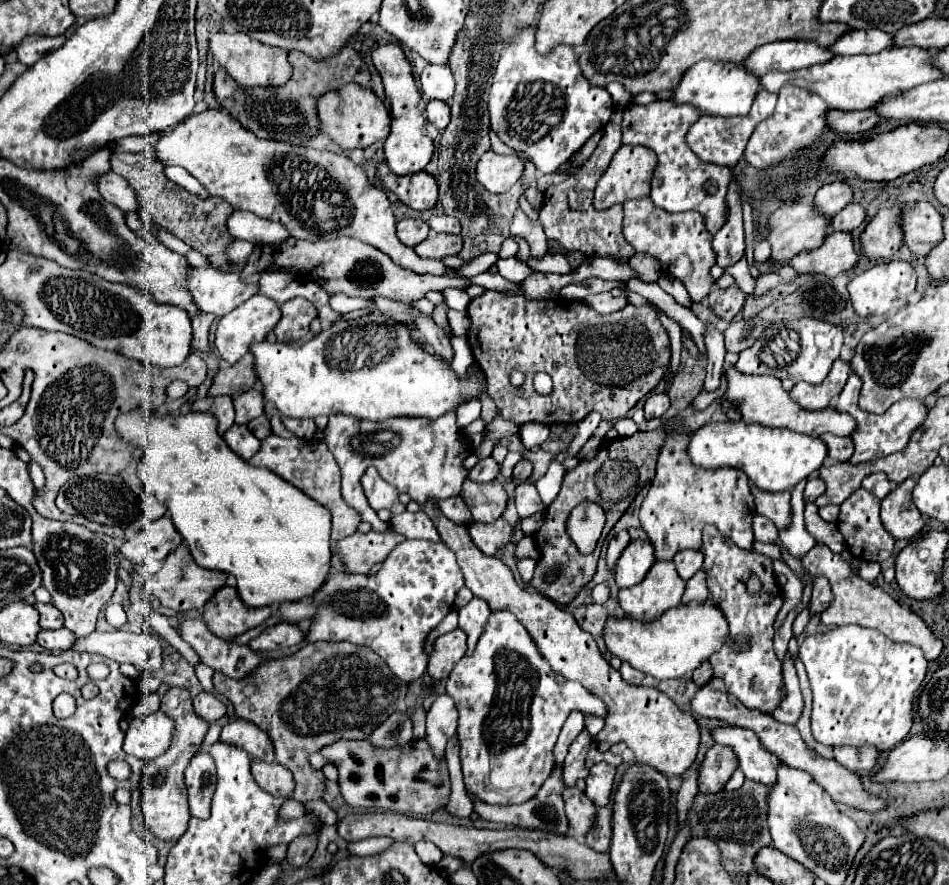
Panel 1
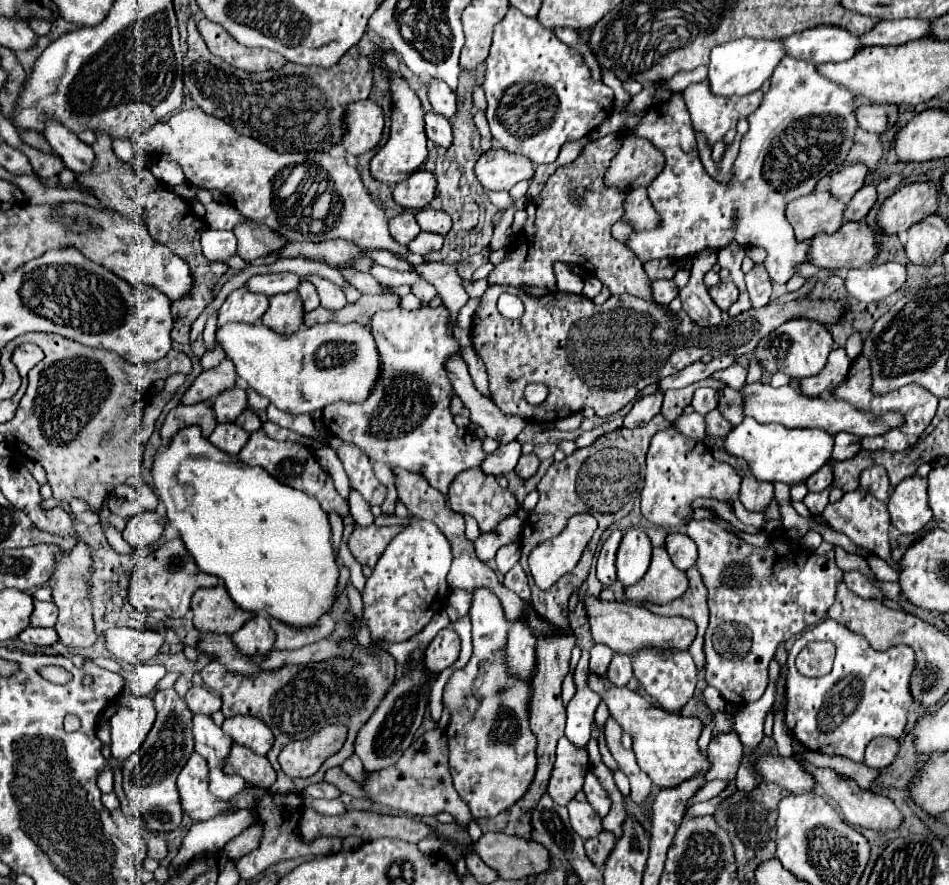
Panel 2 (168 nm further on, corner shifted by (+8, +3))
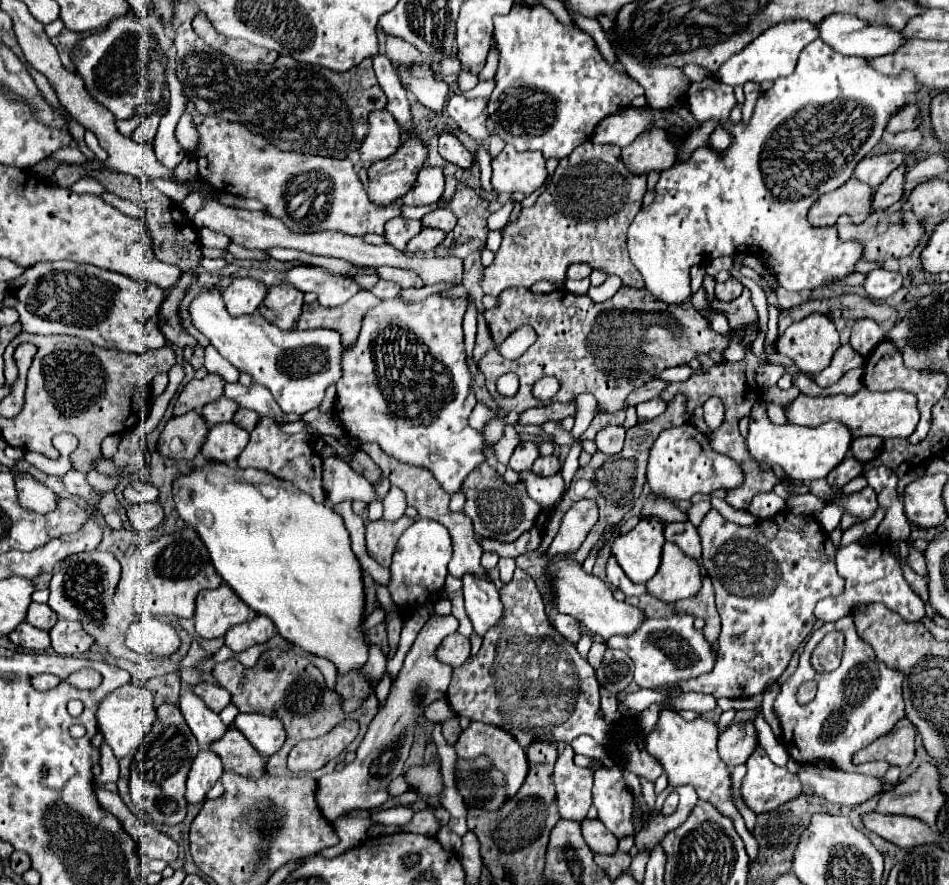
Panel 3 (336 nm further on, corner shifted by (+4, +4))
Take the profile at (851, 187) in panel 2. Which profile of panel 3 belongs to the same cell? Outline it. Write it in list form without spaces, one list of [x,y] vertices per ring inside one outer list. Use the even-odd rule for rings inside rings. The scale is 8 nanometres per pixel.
[[[892,151],[892,153],[880,153],[880,155],[868,155],[864,157],[856,169],[854,169],[854,179],[866,185],[880,185],[890,171],[894,171],[902,163],[902,153]]]

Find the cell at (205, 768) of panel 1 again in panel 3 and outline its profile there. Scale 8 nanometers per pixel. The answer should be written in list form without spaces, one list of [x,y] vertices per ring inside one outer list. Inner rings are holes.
[[[200,751],[198,757],[194,759],[188,781],[186,781],[186,799],[188,803],[202,803],[206,793],[212,789],[212,785],[220,779],[222,775],[222,761],[216,757],[212,751]]]

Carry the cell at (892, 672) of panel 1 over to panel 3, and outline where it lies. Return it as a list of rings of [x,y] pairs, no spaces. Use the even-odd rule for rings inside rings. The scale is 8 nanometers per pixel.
[[[850,615],[834,623],[824,623],[820,629],[812,633],[808,643],[804,645],[798,659],[796,673],[782,685],[782,693],[774,701],[774,709],[782,725],[782,743],[788,749],[790,757],[798,763],[812,763],[818,759],[826,759],[838,765],[842,771],[882,777],[890,767],[888,763],[870,761],[864,765],[856,765],[852,763],[852,755],[868,747],[878,737],[886,735],[900,719],[906,717],[902,681],[904,681],[902,671],[890,669],[884,663],[878,665],[872,647],[858,637]],[[830,631],[842,631],[846,635],[842,663],[832,673],[814,673],[814,669],[810,667],[810,653],[816,647],[816,643]],[[812,679],[818,683],[816,697],[808,705],[798,705],[796,689],[804,681],[812,681]]]

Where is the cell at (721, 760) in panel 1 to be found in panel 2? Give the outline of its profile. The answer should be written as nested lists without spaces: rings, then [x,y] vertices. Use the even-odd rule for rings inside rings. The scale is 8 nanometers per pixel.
[[[736,732],[718,734],[710,740],[708,760],[712,762],[712,768],[706,774],[706,780],[724,780],[730,782],[736,778],[736,770],[742,760],[742,742]]]

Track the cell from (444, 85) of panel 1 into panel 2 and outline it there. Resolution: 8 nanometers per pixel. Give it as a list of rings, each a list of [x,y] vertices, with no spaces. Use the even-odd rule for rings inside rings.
[[[432,80],[428,86],[428,98],[430,98],[430,104],[432,104],[436,114],[442,114],[448,120],[456,116],[456,112],[458,112],[456,96],[444,82]]]

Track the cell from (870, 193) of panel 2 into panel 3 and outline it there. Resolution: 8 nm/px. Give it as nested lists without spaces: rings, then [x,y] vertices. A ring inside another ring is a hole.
[[[904,167],[894,169],[884,183],[878,185],[878,189],[872,195],[872,209],[888,209],[890,205],[898,203],[902,197],[902,187],[904,187]]]

